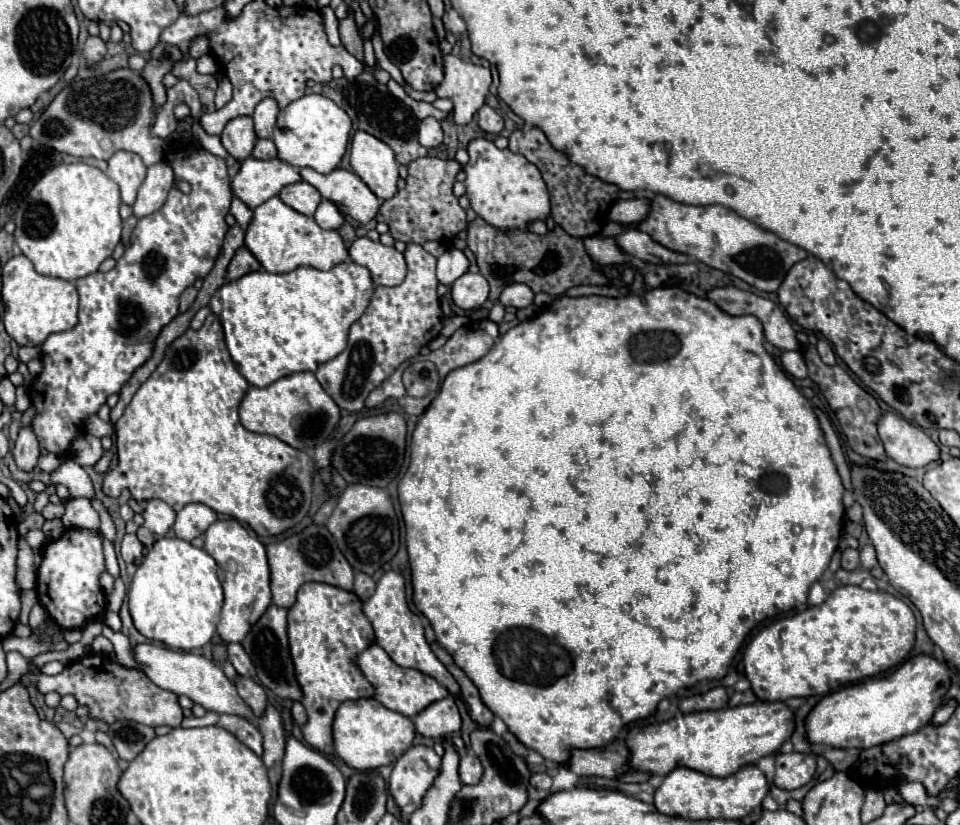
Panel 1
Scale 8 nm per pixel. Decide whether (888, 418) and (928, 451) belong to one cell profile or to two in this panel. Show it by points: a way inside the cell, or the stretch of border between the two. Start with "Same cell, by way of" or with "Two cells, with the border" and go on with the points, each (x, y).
Same cell, by way of (905, 436)

